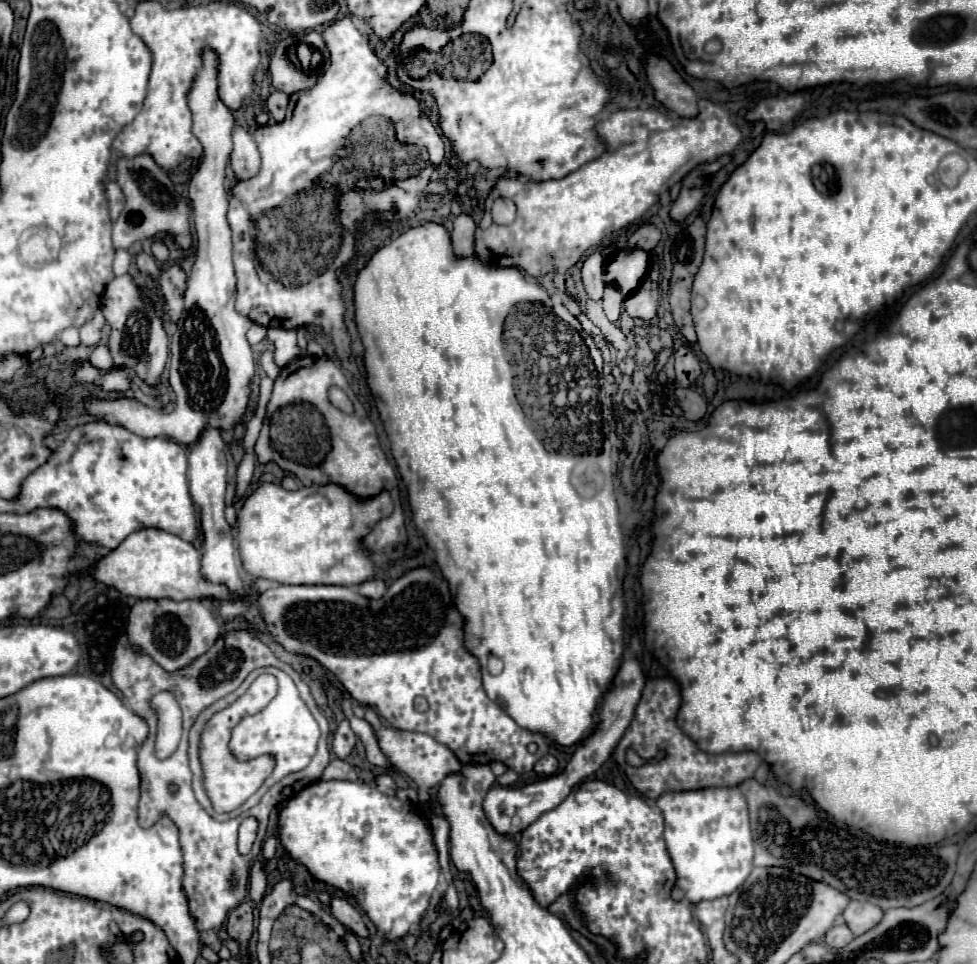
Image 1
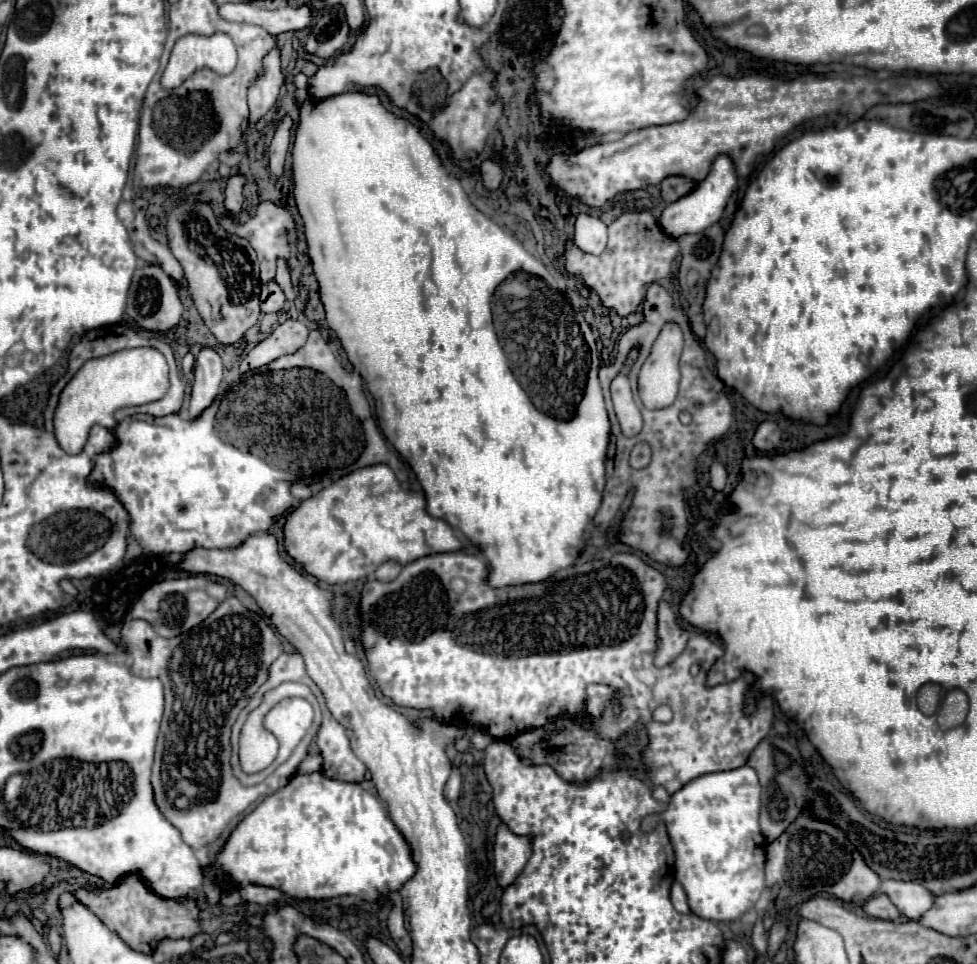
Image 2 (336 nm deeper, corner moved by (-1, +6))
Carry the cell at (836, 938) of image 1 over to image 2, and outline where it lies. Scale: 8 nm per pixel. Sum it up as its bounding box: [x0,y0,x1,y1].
[862,895,900,921]

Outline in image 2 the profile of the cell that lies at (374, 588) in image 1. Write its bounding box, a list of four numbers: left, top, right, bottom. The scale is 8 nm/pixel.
[374,561,402,581]

